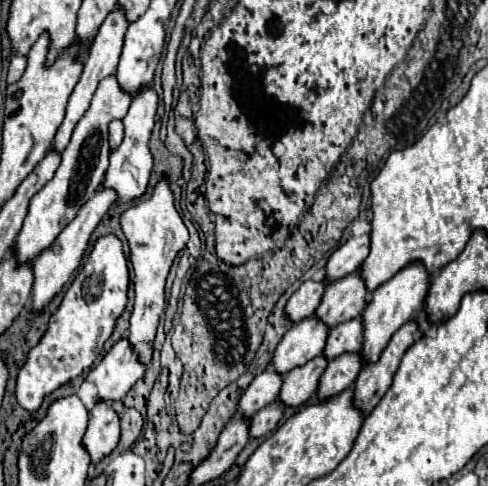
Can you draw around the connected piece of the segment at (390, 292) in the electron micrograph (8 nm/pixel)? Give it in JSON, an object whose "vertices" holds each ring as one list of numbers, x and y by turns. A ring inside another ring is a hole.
{"vertices":[[412,263,398,271,390,281,380,285,376,291,372,291,364,311,362,311,362,323,364,323,364,343,362,343,362,359,366,363,376,363,384,347,388,345,390,337,414,315,420,311,424,297,428,293,428,273,420,263]]}

